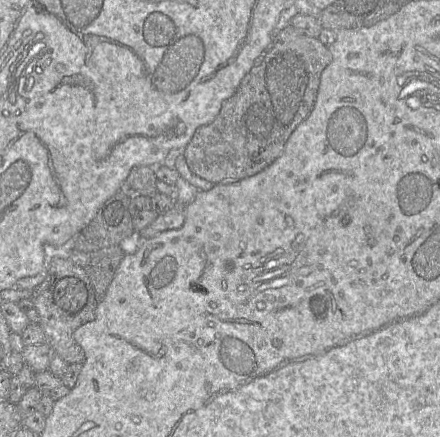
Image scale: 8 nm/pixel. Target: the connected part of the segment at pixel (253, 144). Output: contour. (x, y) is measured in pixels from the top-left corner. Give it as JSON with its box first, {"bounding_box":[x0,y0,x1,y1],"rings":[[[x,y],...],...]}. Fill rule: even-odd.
{"bounding_box":[183,25,331,184],"rings":[[[292,25],[276,32],[270,46],[258,57],[236,91],[222,103],[215,119],[198,127],[183,149],[189,169],[199,177],[218,184],[239,181],[271,165],[282,154],[292,132],[310,114],[317,97],[321,73],[331,61],[328,45],[320,39],[304,34]]]}

